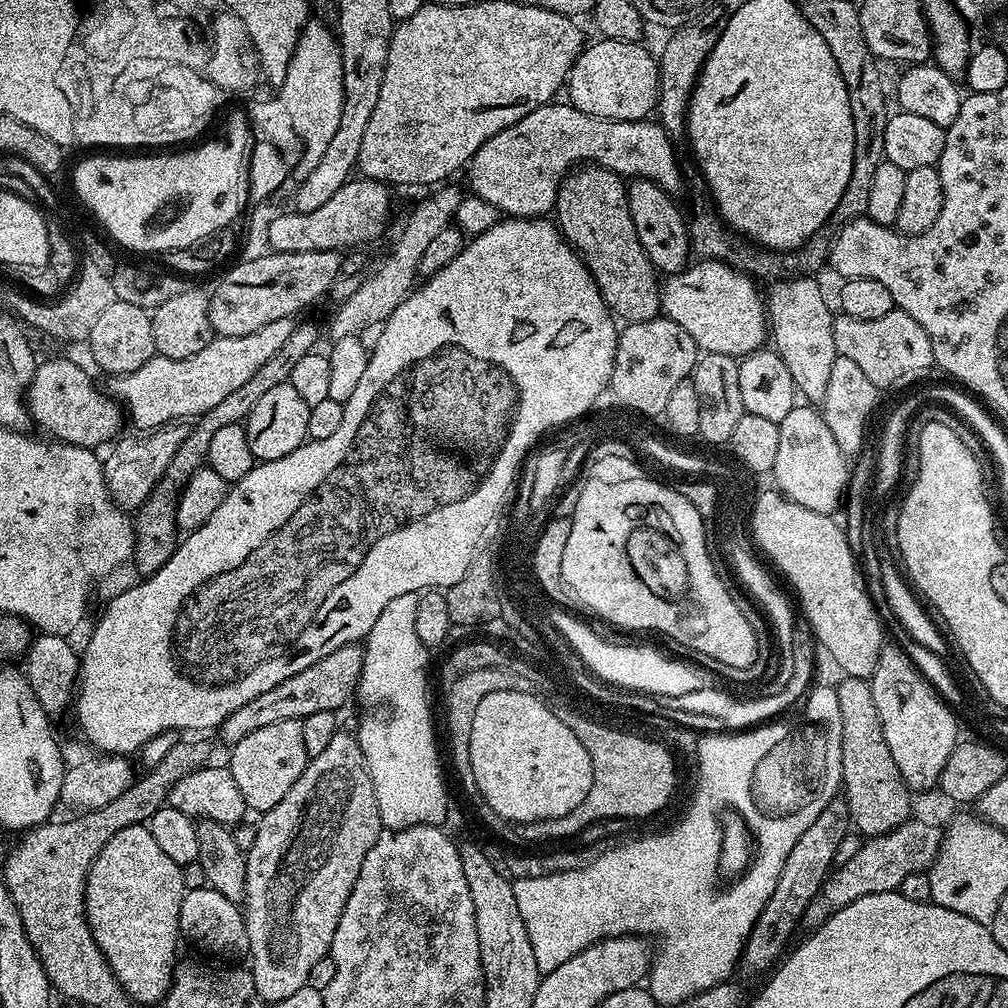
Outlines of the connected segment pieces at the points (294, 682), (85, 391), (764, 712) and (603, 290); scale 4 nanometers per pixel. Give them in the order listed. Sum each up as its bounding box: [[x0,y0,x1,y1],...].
[[218,644,364,746],[28,356,122,450],[670,614,816,730],[554,165,661,321]]

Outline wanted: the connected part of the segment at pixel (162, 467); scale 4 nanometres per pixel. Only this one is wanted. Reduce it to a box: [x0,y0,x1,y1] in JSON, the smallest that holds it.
[103,422,189,510]

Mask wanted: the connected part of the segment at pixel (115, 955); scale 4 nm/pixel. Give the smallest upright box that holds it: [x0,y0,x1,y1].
[84,824,184,1005]

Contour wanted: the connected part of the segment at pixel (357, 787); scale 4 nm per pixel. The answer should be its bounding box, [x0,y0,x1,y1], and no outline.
[242,730,382,1005]

